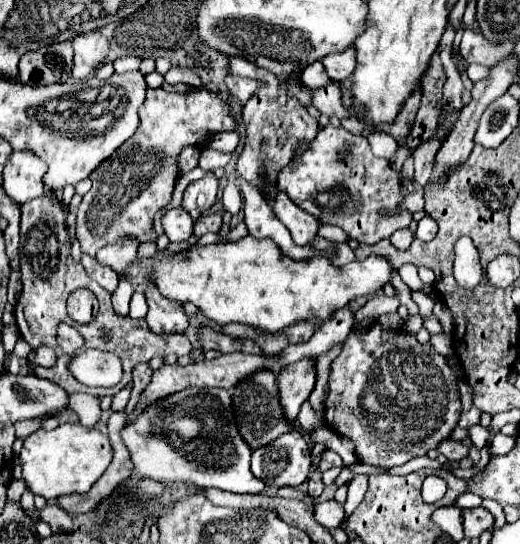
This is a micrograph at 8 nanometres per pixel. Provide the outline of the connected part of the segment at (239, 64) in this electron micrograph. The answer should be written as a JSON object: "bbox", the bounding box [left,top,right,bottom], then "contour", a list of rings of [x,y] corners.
{"bbox":[226,55,318,197],"contour":[[[240,55],[226,57],[226,73],[238,75],[238,77],[250,77],[250,79],[258,79],[258,81],[266,83],[266,87],[260,87],[256,91],[256,95],[253,95],[243,107],[242,120],[246,127],[246,143],[238,157],[236,169],[246,181],[250,181],[262,189],[262,183],[258,179],[258,169],[266,167],[266,173],[270,179],[270,195],[274,197],[272,183],[276,181],[276,175],[280,173],[282,167],[286,167],[288,161],[292,161],[292,153],[294,153],[298,141],[312,141],[316,137],[318,121],[308,115],[308,111],[304,109],[304,105],[298,103],[296,97],[286,95],[286,91],[280,87],[280,79],[276,75],[256,67],[256,63],[248,61],[246,57],[240,57]]]}

